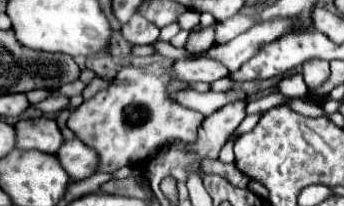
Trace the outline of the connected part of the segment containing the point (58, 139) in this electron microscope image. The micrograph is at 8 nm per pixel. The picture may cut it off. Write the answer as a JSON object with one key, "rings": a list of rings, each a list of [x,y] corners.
{"rings":[[[34,118],[34,120],[20,120],[16,124],[18,144],[20,150],[40,150],[46,154],[56,154],[64,144],[64,136],[54,118]]]}

